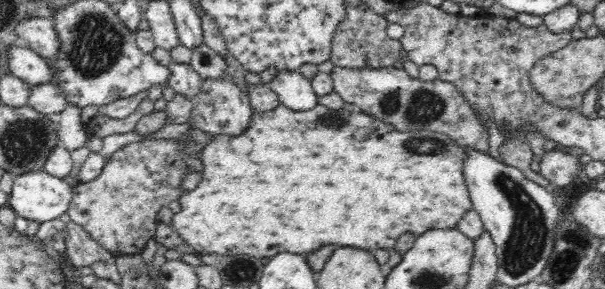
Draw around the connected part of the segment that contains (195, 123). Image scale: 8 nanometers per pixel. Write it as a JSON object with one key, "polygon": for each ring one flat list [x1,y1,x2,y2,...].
{"polygon":[[231,78,206,80,201,83,201,91,195,99,189,123,193,128,204,130,211,135,240,136,250,126,253,113,248,95,244,94]]}

